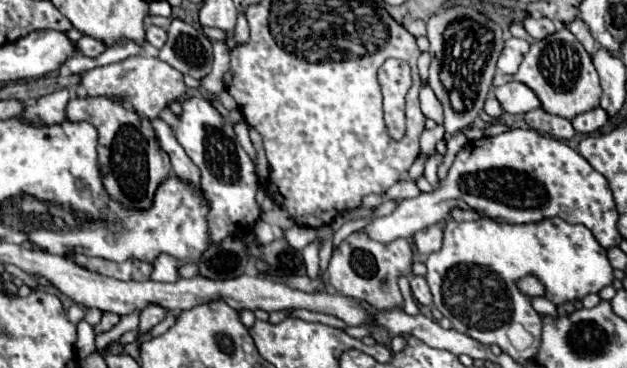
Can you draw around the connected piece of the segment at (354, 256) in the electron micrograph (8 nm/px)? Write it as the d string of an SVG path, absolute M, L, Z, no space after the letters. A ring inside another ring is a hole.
M359 230L347 236L333 250L333 258L327 268L327 278L329 284L343 296L365 300L375 310L393 310L403 306L403 296L397 282L399 276L411 276L411 266L413 266L413 246L409 240L397 238L387 244L371 242L371 238L367 238L367 234ZM383 278L387 278L387 282L383 282Z

